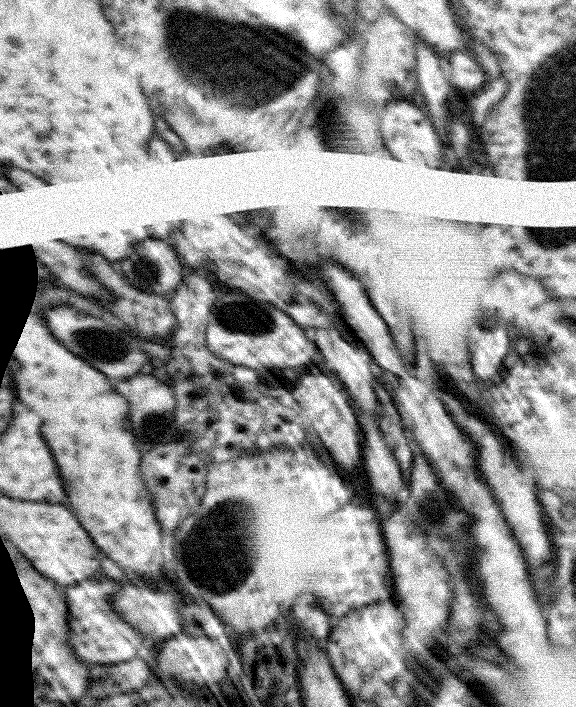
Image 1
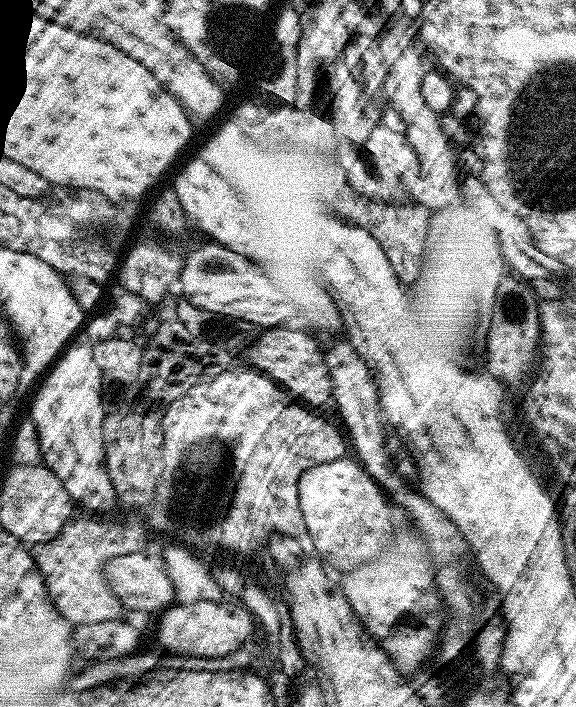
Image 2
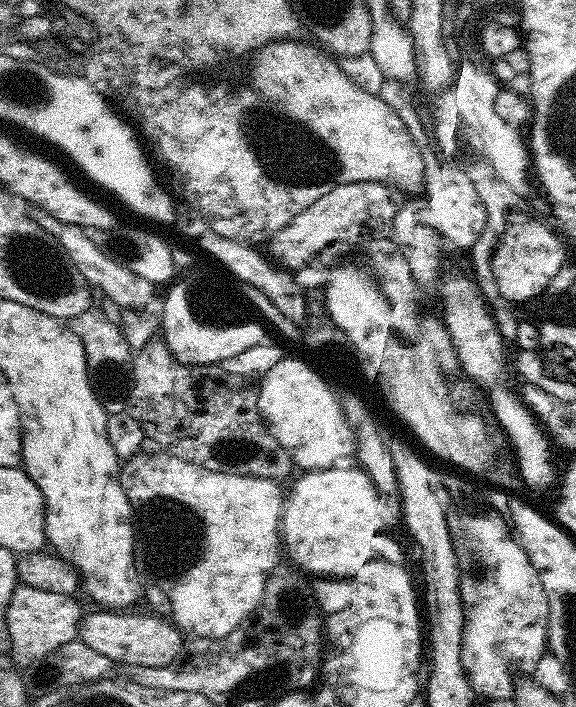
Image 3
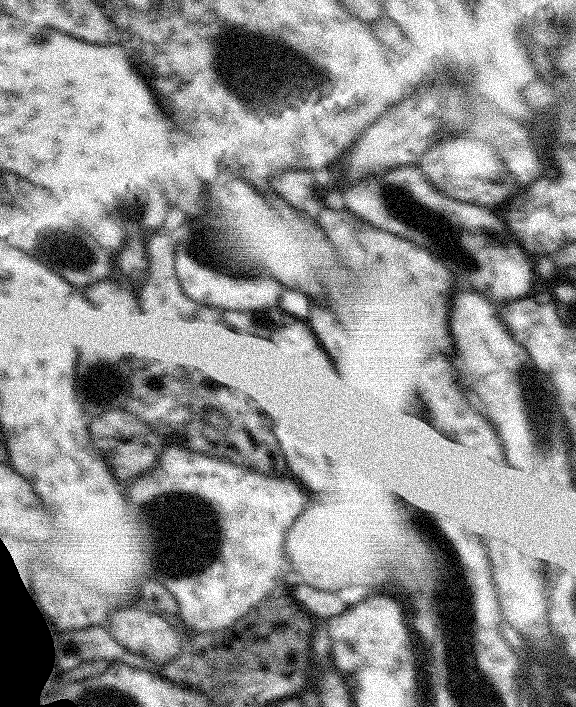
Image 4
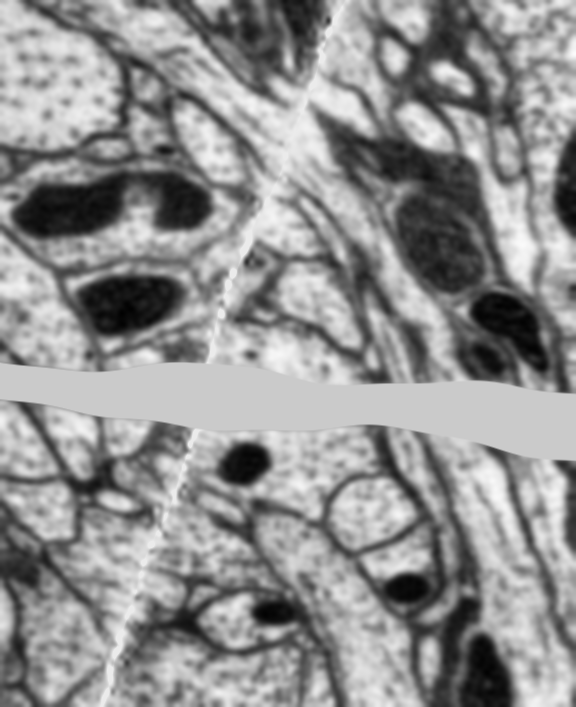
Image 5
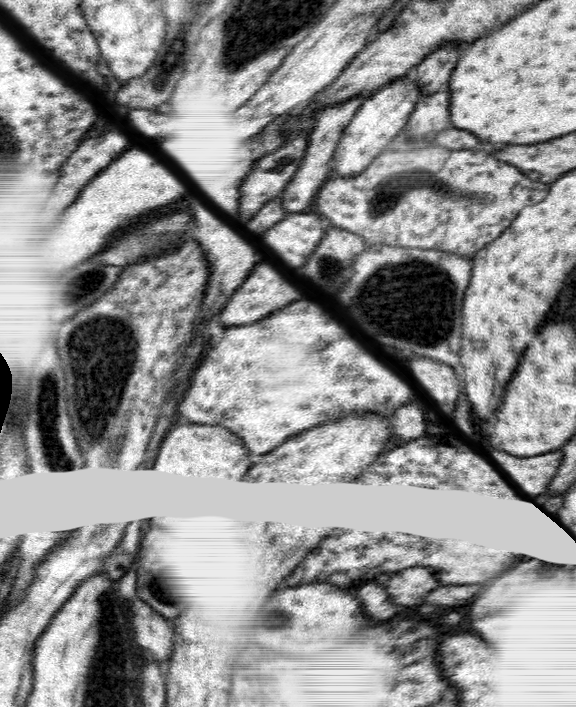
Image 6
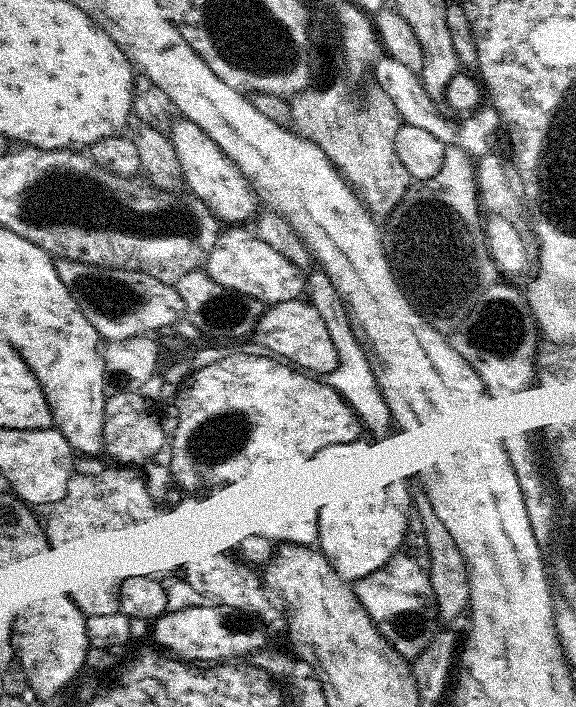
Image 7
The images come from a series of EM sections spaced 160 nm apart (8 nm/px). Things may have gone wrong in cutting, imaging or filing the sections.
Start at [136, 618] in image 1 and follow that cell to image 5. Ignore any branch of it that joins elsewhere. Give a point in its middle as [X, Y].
[166, 590]

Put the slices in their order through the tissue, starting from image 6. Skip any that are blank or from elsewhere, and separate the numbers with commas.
6, 5, 7, 2, 1, 4, 3

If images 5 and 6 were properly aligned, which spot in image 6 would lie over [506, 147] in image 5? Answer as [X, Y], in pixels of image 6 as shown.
[91, 133]

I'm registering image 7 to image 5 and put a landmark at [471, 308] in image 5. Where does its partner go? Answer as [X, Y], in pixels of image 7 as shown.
[460, 316]

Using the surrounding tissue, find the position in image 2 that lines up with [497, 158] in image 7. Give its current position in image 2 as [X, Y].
[466, 151]

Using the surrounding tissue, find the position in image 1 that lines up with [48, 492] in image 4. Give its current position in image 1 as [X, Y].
[92, 534]

